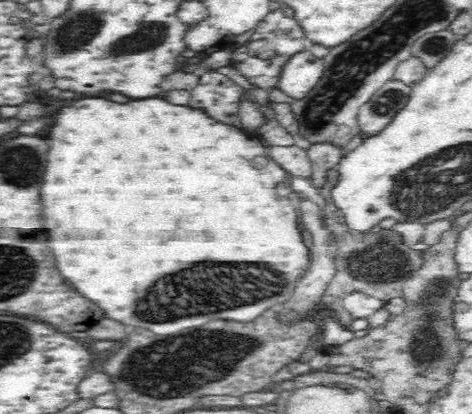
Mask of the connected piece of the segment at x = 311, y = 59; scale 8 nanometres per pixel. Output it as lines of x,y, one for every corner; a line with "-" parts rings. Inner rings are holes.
306,48
288,58
280,68
277,87
292,98
304,98
322,78
324,64

